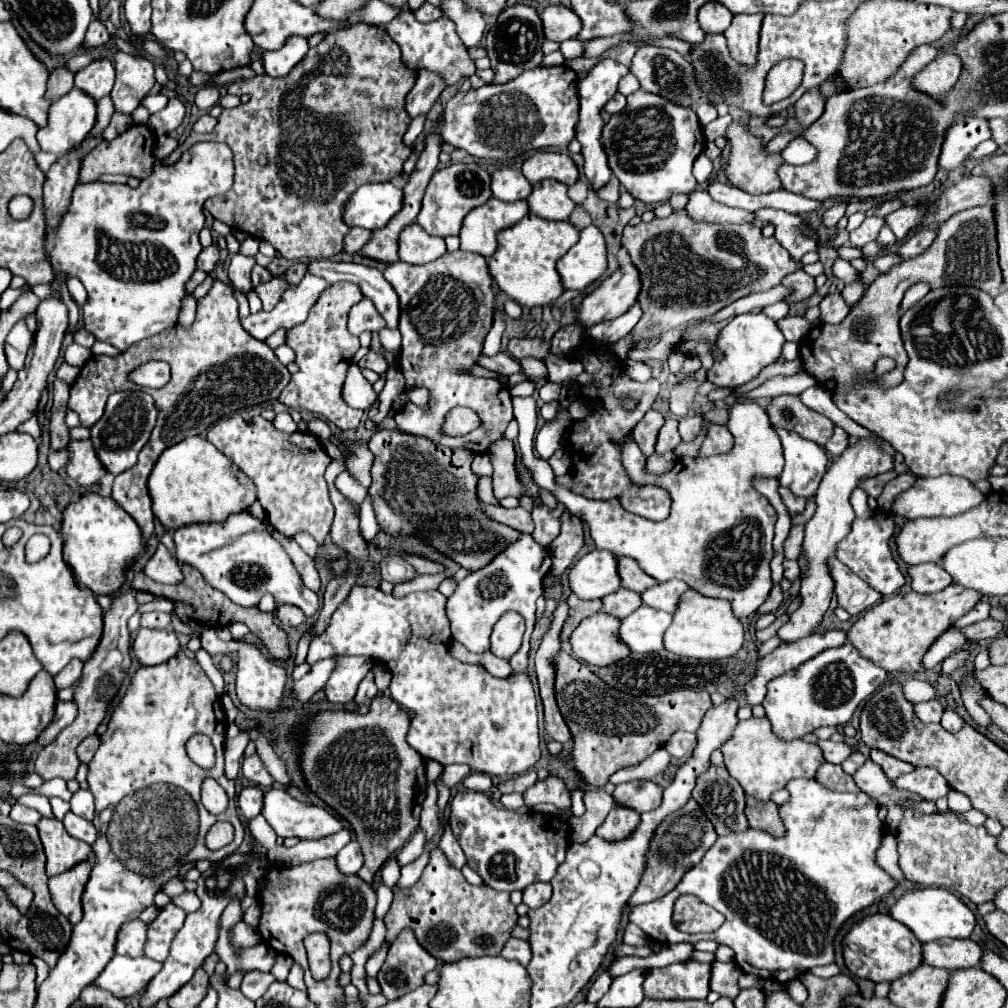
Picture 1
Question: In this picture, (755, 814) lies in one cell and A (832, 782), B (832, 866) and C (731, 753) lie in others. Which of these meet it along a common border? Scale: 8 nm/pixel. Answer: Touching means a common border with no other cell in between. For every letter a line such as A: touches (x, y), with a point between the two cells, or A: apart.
A: apart
B: touches (771, 832)
C: touches (757, 798)

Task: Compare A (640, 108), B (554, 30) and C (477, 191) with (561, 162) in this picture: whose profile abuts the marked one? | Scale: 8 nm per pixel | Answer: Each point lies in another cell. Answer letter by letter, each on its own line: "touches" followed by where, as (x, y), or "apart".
A: apart
B: apart
C: apart

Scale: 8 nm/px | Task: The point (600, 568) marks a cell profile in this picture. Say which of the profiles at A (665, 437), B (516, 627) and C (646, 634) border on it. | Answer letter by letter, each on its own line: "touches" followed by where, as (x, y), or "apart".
A: apart
B: apart
C: apart

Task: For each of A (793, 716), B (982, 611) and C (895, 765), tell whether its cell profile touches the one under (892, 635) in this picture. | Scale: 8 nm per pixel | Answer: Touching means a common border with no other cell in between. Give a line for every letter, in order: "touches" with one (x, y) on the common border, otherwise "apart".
A: touches (867, 657)
B: touches (966, 613)
C: apart

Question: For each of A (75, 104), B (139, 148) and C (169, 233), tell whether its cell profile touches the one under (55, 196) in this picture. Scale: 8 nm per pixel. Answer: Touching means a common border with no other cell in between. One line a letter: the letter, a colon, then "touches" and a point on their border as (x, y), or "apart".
A: touches (65, 152)
B: touches (83, 158)
C: touches (65, 210)

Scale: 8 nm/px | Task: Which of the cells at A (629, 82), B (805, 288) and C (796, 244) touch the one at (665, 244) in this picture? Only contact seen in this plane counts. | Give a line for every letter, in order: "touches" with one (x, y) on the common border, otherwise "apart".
A: apart
B: touches (790, 272)
C: touches (786, 249)

